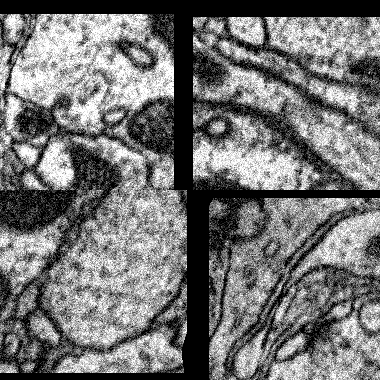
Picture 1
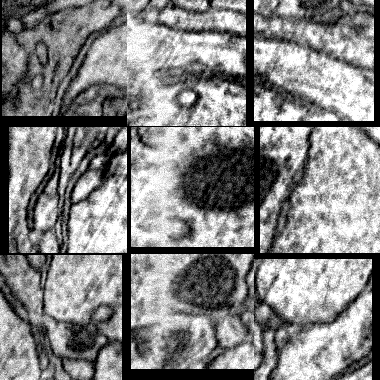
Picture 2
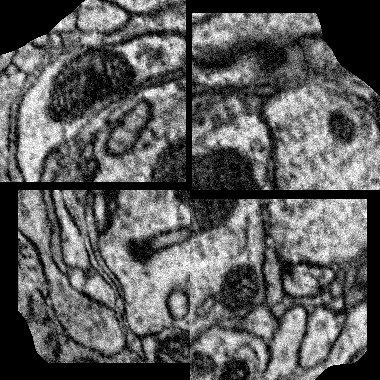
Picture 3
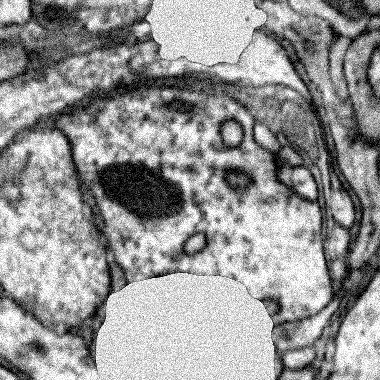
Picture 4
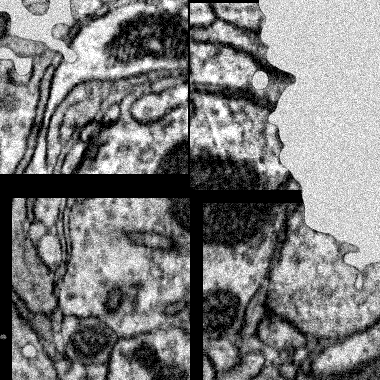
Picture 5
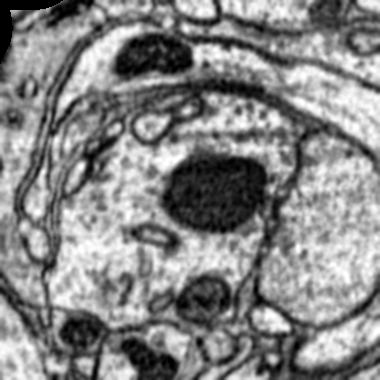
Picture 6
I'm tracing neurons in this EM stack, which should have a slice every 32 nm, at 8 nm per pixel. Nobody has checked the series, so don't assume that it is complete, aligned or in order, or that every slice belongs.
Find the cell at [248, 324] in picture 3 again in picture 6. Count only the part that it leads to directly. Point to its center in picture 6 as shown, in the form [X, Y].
[219, 345]

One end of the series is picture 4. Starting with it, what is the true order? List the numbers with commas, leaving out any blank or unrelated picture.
4, 2, 1, 6, 5, 3

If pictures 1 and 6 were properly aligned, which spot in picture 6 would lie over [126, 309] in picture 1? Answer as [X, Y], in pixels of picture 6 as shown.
[348, 279]

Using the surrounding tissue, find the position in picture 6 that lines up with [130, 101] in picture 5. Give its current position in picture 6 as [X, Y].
[133, 117]

